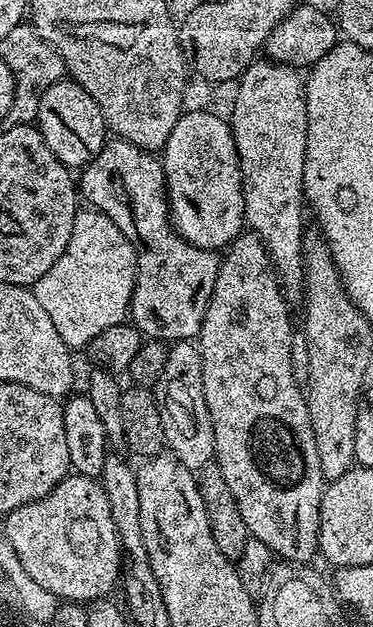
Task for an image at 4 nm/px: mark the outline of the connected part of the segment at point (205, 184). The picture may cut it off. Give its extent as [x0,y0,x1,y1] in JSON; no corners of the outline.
[160,112,245,250]

